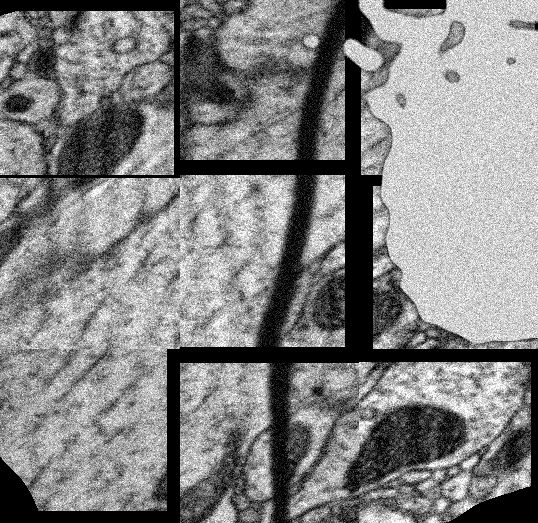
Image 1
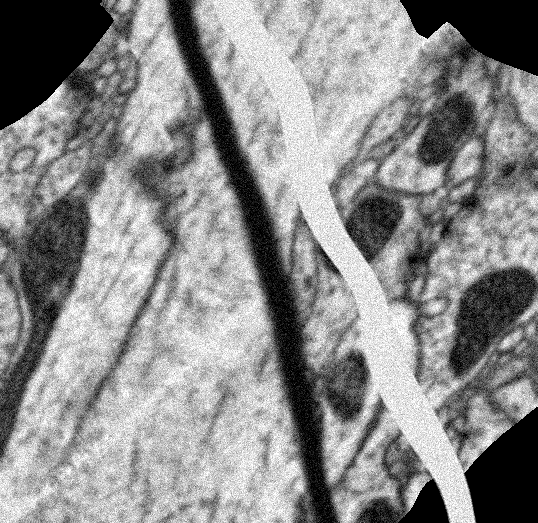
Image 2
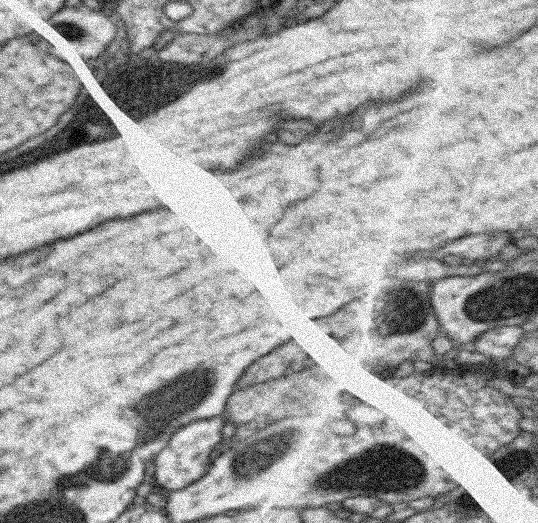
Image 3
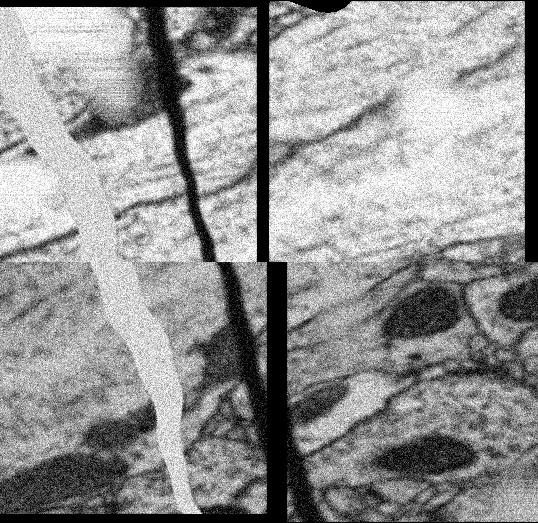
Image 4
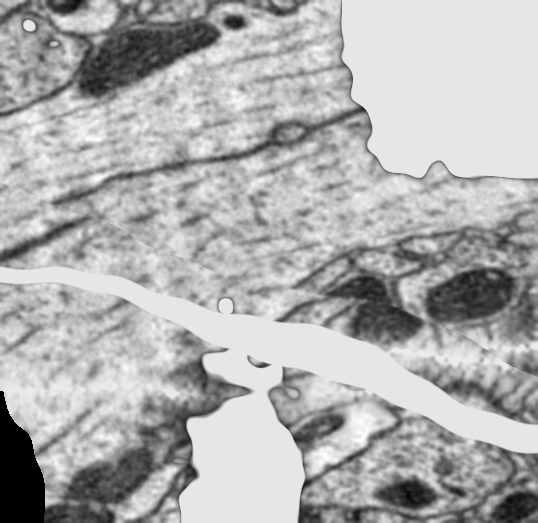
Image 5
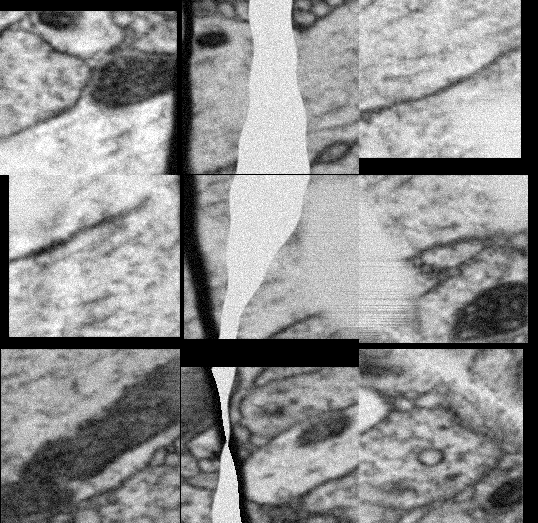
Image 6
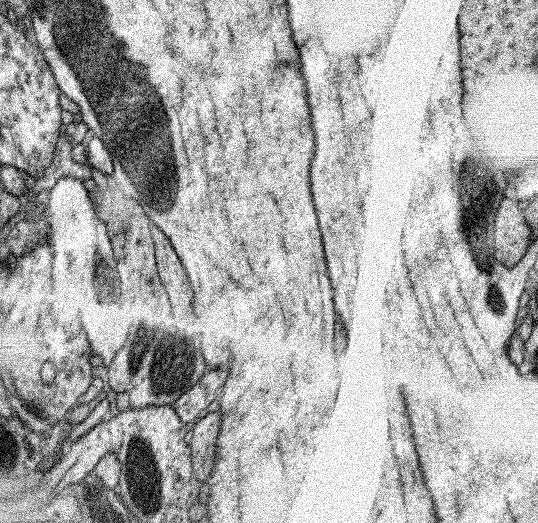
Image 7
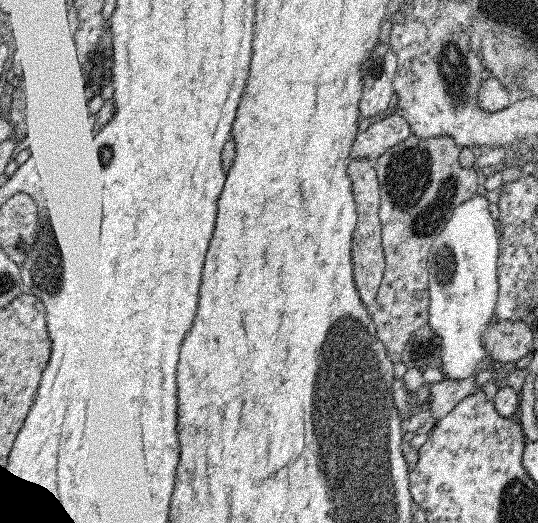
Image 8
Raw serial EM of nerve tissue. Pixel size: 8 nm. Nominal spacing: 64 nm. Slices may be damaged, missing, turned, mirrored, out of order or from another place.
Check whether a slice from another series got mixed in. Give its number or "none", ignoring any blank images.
none

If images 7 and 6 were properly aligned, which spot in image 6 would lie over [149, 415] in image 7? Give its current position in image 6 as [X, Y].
[437, 323]

